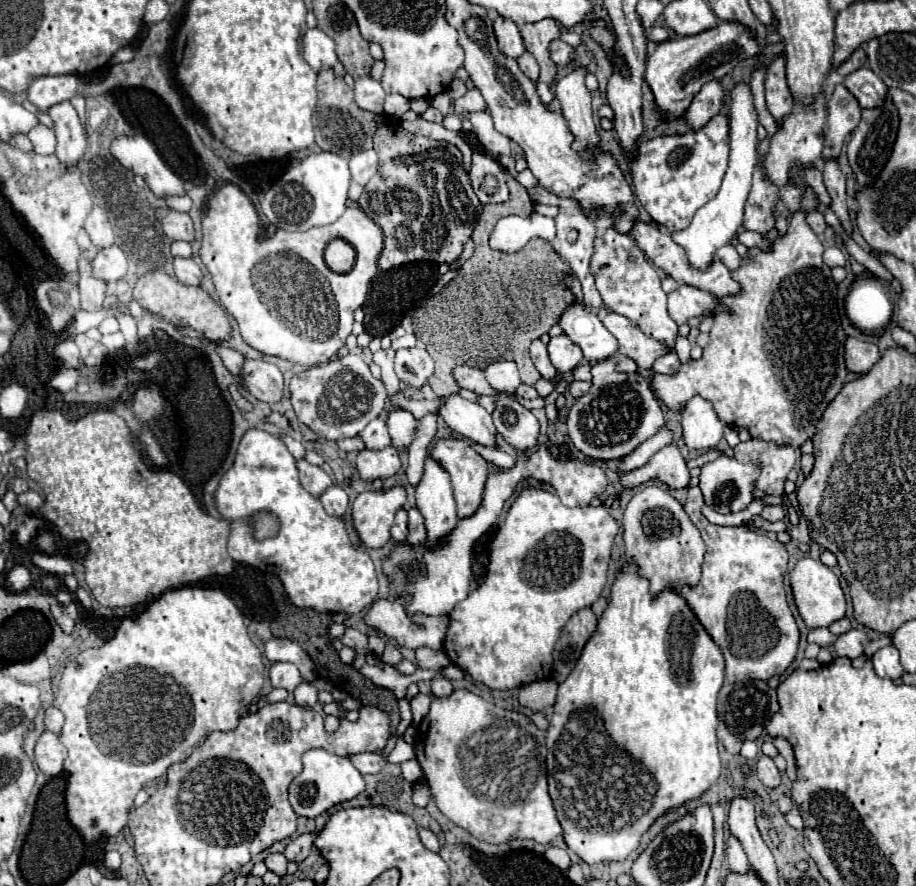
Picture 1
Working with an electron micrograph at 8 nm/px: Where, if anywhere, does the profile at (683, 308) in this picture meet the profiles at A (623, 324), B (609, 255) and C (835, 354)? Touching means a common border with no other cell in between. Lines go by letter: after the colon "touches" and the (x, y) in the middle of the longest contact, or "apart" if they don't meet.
A: apart
B: touches (668, 311)
C: touches (720, 304)

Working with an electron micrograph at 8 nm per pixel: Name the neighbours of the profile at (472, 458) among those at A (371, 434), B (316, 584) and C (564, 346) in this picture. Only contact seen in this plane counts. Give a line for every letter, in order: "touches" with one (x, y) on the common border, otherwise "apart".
A: apart
B: apart
C: apart

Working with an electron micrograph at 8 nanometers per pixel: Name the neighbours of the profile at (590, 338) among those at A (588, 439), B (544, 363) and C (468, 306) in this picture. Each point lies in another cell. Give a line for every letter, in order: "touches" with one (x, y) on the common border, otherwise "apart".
A: touches (604, 359)
B: apart
C: touches (564, 311)

